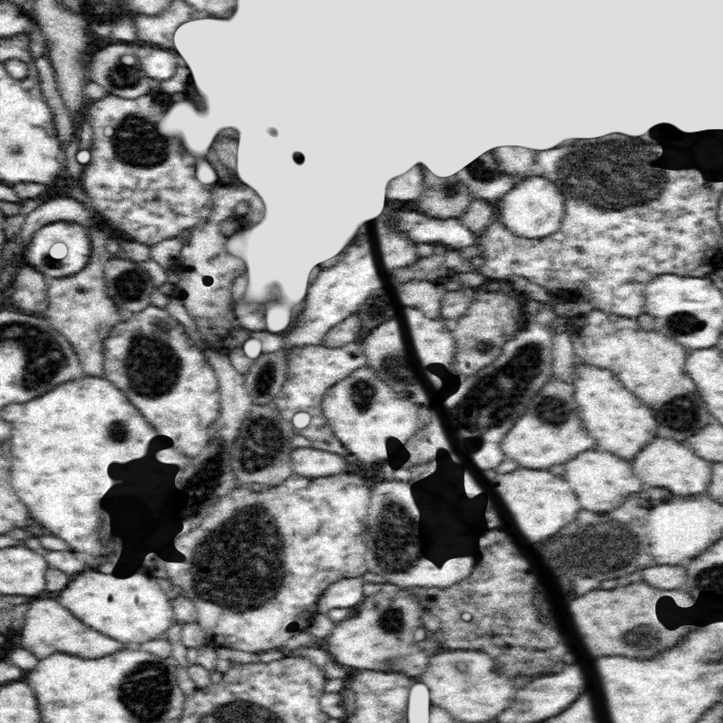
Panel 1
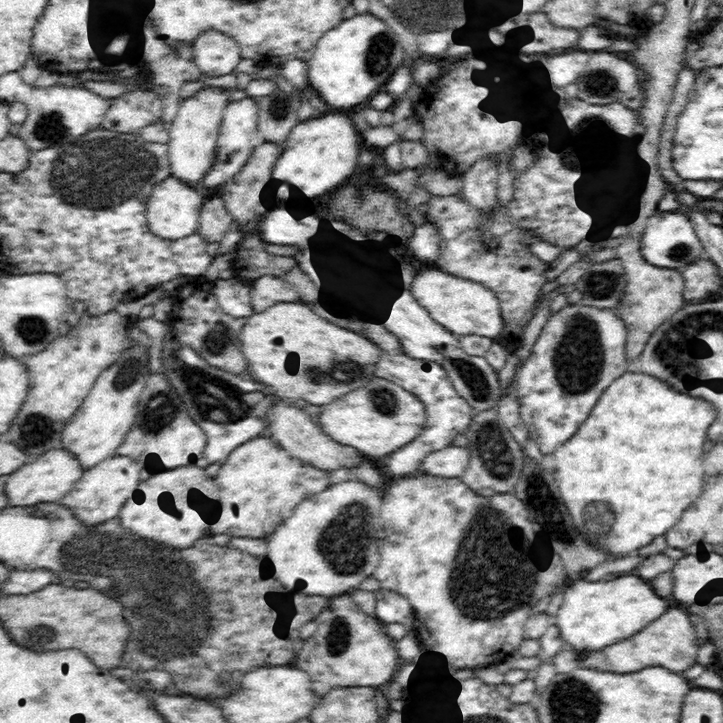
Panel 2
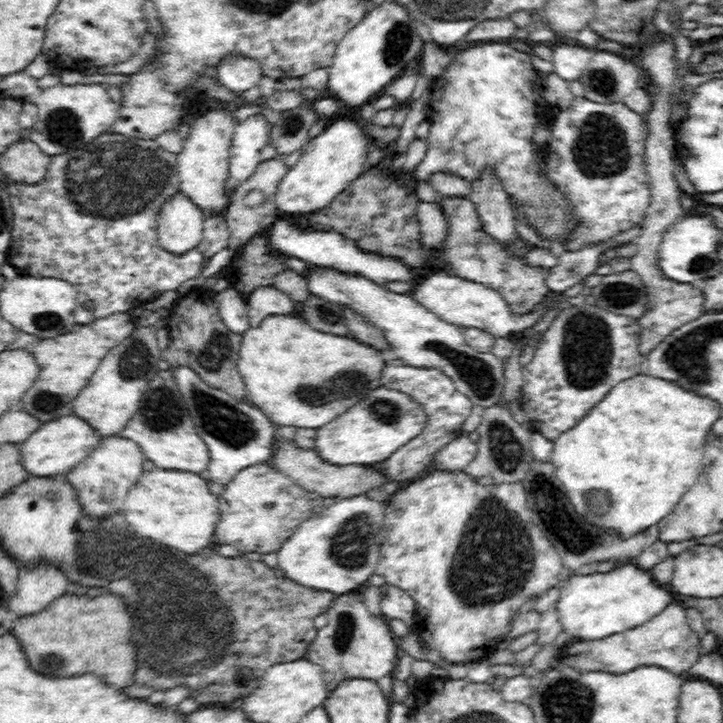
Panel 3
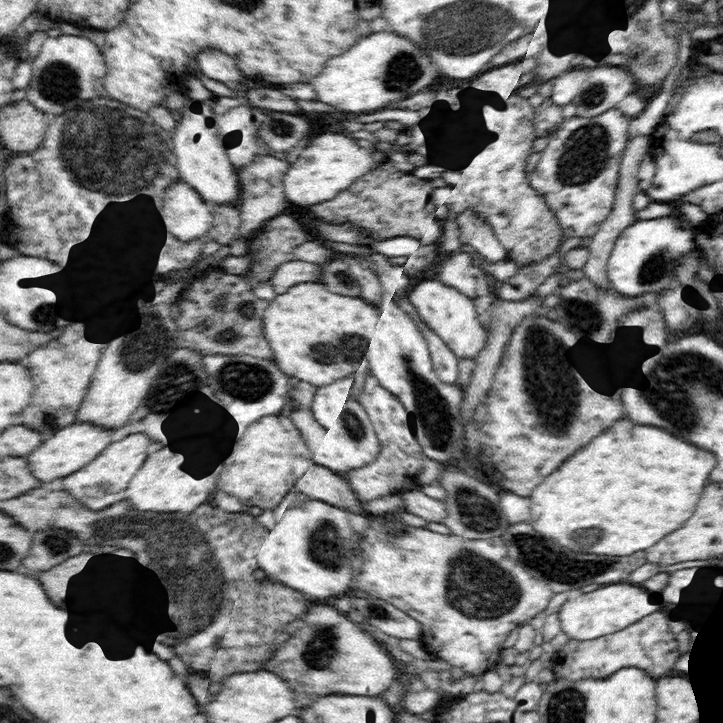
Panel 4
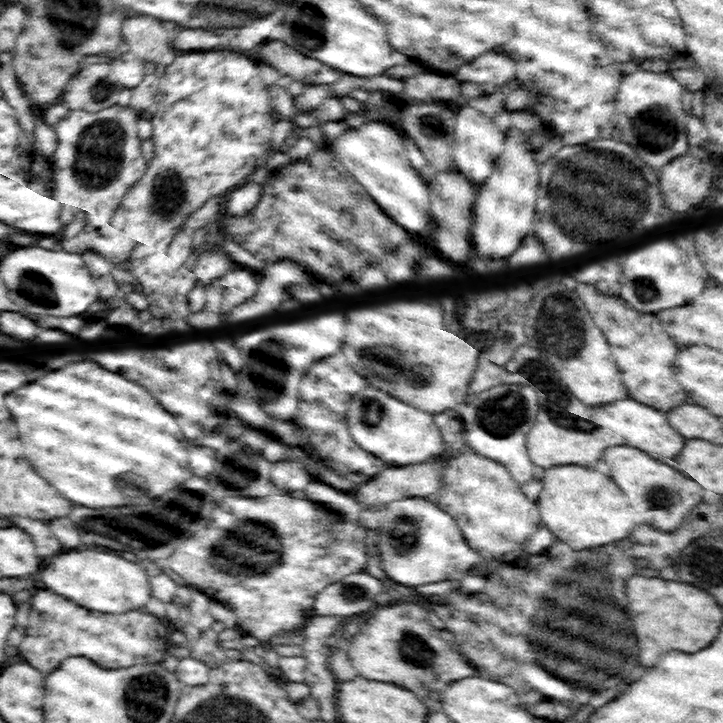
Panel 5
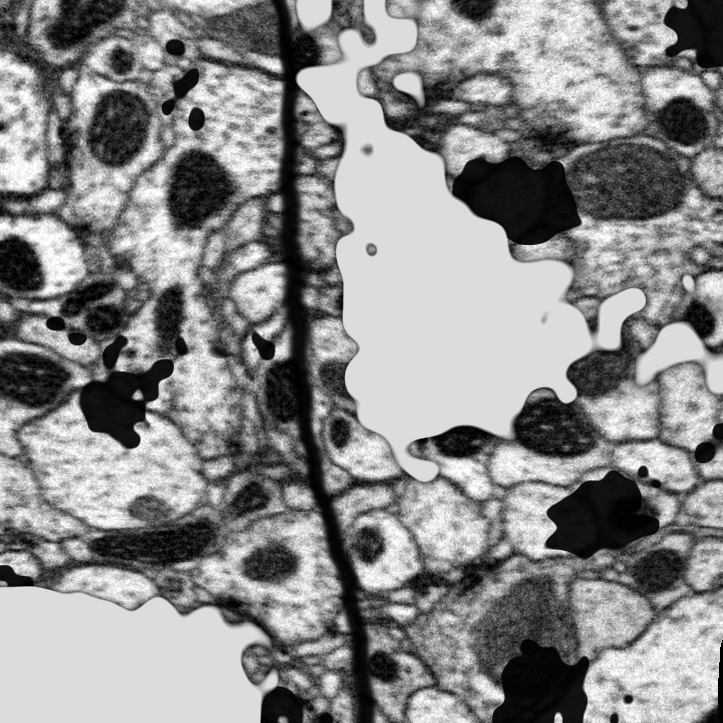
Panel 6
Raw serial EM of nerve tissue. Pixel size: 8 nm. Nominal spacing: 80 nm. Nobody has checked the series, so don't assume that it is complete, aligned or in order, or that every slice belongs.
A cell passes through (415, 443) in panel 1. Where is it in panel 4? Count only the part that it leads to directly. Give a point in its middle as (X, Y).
(319, 484)

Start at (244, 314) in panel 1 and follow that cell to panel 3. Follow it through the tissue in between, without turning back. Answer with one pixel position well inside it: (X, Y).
(467, 305)

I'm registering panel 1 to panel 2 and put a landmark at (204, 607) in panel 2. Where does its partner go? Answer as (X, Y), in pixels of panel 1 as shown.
(535, 593)

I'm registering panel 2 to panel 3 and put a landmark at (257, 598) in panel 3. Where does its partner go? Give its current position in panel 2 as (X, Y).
(241, 596)

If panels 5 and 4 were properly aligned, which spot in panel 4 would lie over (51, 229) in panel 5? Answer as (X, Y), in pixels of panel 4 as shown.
(654, 197)

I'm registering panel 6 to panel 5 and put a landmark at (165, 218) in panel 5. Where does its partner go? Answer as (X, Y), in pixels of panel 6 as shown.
(196, 205)

